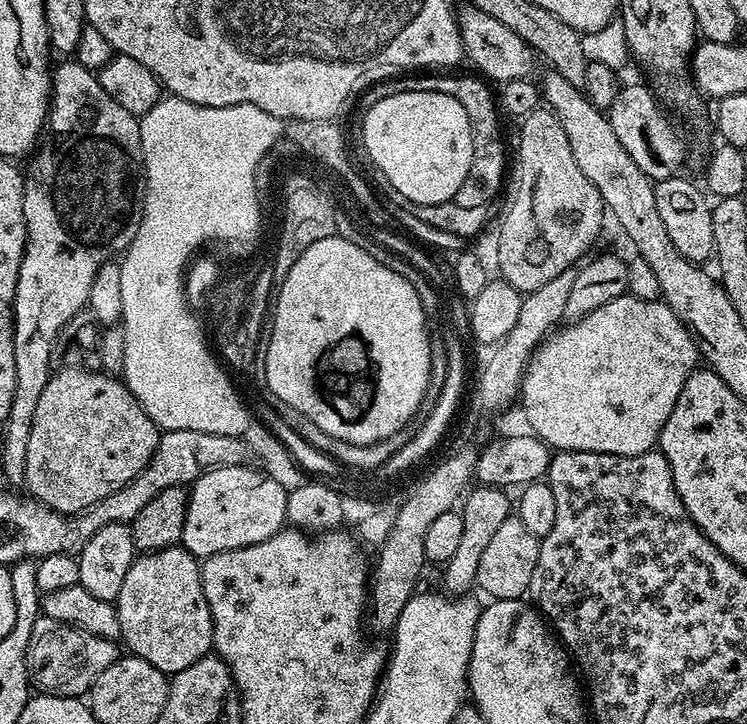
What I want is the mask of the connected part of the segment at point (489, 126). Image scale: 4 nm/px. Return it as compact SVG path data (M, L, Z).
M412 74L412 88L423 88L425 92L444 88L442 94L462 102L462 106L466 110L466 118L470 118L474 154L470 162L470 170L466 173L466 182L462 182L462 186L458 186L458 194L454 203L459 208L488 208L491 200L499 194L500 187L504 184L504 167L508 164L507 158L504 157L504 136L500 133L501 113L498 111L498 100L493 89L491 92L487 88L489 85L479 75L448 75L452 74Z

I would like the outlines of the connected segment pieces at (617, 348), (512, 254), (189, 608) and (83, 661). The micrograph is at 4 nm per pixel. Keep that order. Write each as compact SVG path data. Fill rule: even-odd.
M625 294L564 327L553 331L535 348L521 379L518 404L524 407L524 416L532 427L529 429L549 449L562 452L637 456L653 451L674 402L678 402L678 394L682 394L682 386L686 386L686 378L697 371L701 359L696 341L678 314L663 299L643 300Z
M531 112L523 117L521 124L524 125L520 128L516 193L500 220L496 264L507 284L527 294L538 290L538 286L546 286L550 278L558 278L558 274L579 265L589 255L592 243L600 236L604 216L606 220L606 209L590 178L578 170L566 130L562 130L553 112Z
M182 546L137 555L114 602L123 647L166 674L186 670L213 651L212 615L202 590L200 565Z
M41 615L30 630L30 642L25 662L33 685L36 684L41 693L50 696L83 697L91 689L92 684L118 659L117 641L107 640L98 634L90 634L90 630L82 630L70 626L66 622L58 622L54 618Z

